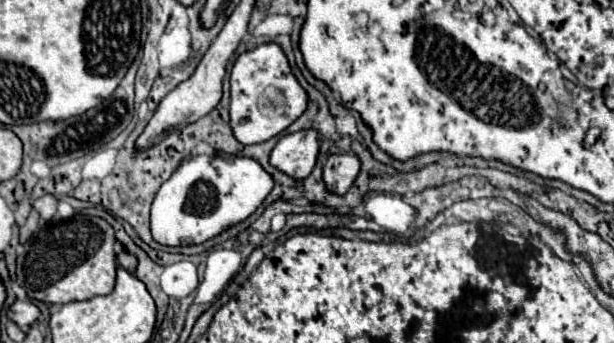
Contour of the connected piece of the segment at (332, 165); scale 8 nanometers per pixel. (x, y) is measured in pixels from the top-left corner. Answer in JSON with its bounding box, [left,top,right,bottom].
[323,153,361,195]

